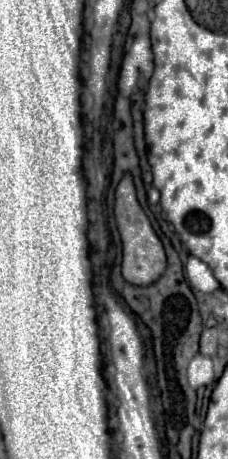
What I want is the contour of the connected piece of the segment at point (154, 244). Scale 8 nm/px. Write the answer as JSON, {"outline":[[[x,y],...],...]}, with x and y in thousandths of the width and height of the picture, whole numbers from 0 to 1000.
{"outline":[[[570,375],[544,379],[509,410],[509,444],[500,444],[500,471],[518,488],[518,505],[535,519],[535,545],[544,545],[544,571],[535,571],[535,601],[596,623],[649,623],[658,614],[693,610],[711,588],[728,584],[728,553],[711,540],[702,519],[675,510],[649,471],[632,466],[623,449],[596,431],[596,410],[579,397]]]}

